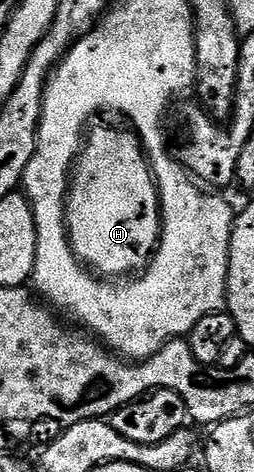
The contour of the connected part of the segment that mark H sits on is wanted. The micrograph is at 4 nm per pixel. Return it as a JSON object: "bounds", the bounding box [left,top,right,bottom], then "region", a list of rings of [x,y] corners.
{"bounds":[66,125,162,279],"region":[[[110,125],[92,129],[85,138],[82,151],[78,154],[78,160],[74,162],[70,174],[66,194],[66,234],[70,237],[72,251],[87,270],[106,279],[122,279],[145,270],[150,264],[150,258],[154,256],[154,250],[158,248],[158,239],[162,235],[162,208],[158,202],[158,185],[154,182],[154,172],[150,170],[146,150],[143,149],[137,133],[129,128],[113,129]]]}

